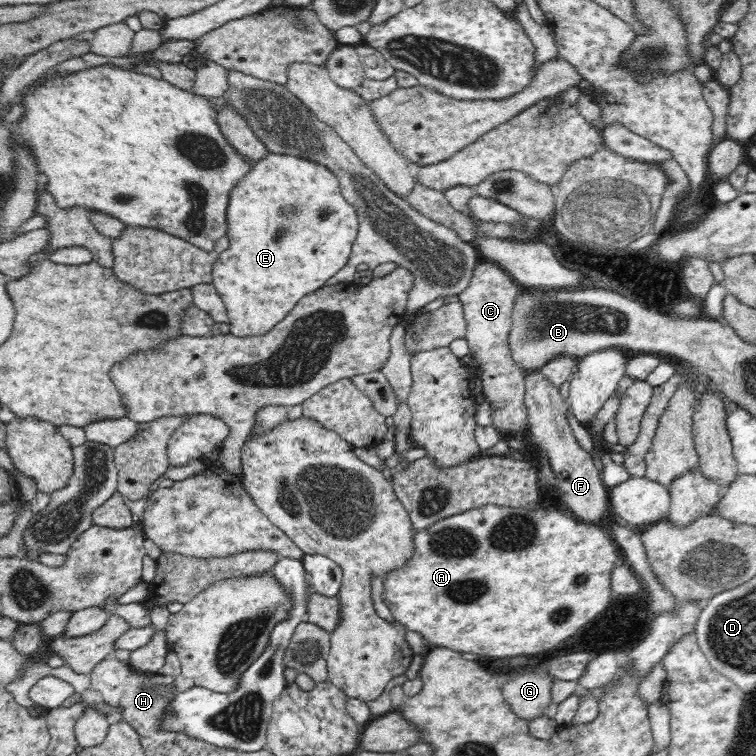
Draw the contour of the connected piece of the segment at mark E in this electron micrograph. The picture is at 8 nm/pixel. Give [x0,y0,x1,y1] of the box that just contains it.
[212,153,359,336]

